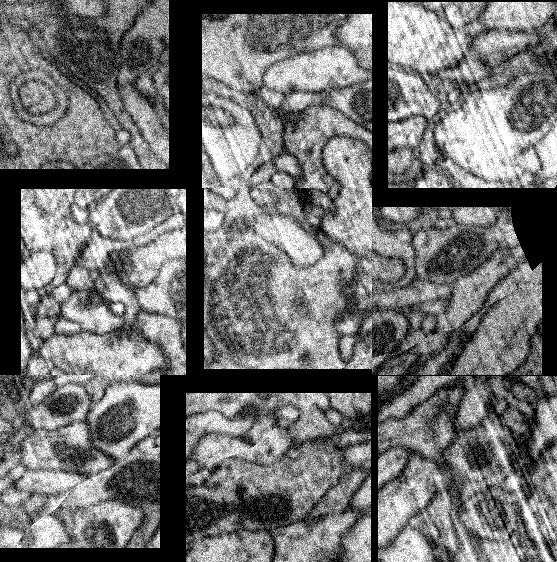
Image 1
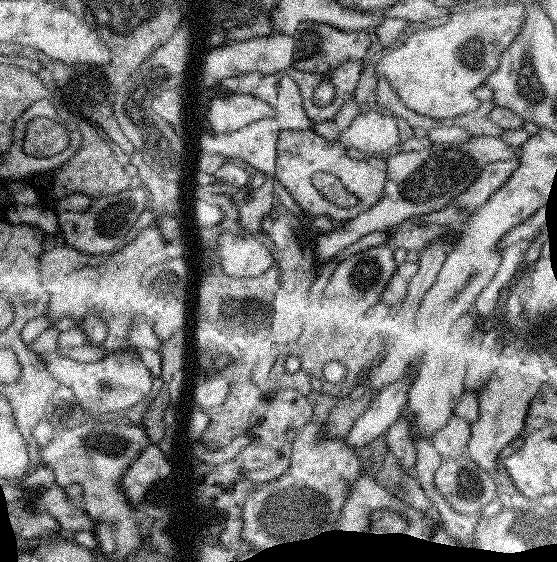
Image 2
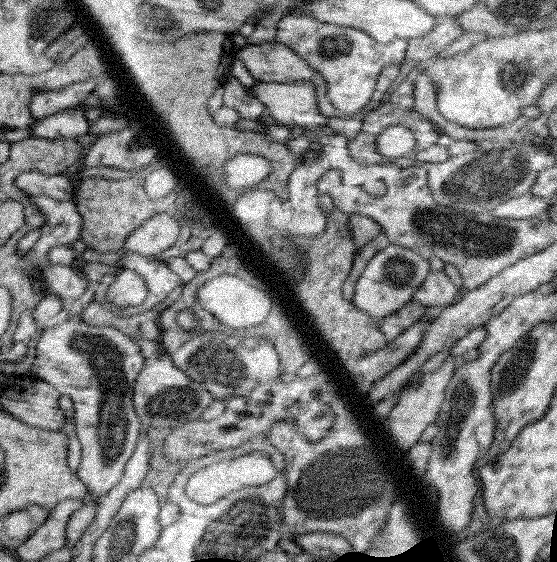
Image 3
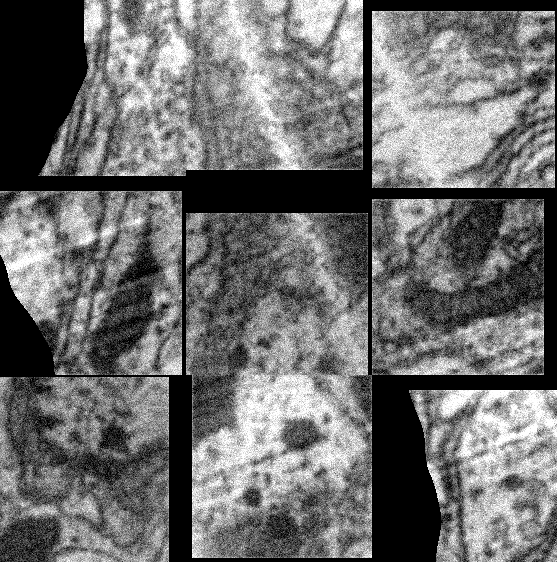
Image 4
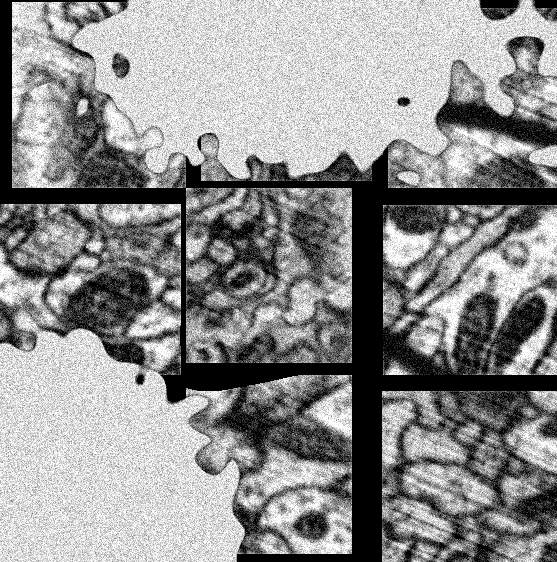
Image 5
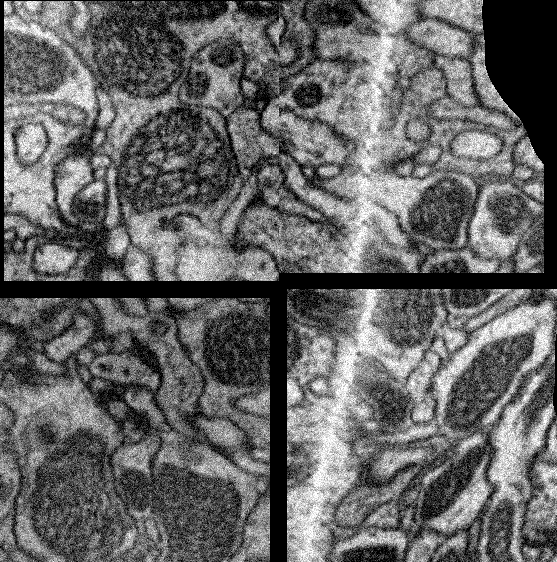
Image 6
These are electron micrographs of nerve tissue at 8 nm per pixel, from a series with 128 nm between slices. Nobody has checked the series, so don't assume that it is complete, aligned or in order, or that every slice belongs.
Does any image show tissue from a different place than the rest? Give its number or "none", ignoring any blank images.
4

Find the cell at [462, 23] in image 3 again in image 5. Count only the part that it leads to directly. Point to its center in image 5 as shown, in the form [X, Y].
[497, 518]

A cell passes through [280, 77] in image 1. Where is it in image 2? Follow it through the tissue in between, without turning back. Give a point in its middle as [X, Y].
[273, 53]

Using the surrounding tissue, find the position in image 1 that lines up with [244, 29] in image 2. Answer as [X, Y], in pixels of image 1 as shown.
[340, 44]

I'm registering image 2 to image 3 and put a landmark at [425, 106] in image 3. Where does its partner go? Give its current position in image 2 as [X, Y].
[399, 95]

